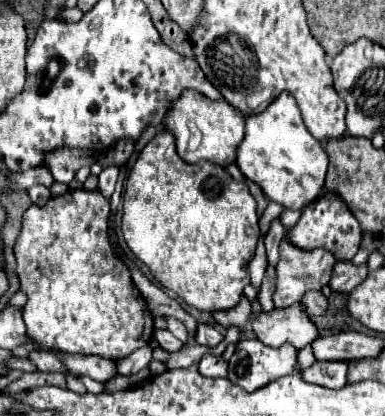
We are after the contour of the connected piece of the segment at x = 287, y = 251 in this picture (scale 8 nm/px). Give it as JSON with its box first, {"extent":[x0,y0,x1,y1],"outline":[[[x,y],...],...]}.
{"extent":[274,238,336,306],"outline":[[[284,238],[280,242],[280,262],[276,266],[278,286],[276,286],[276,294],[274,294],[274,304],[276,306],[292,306],[292,304],[300,302],[306,292],[310,292],[310,290],[320,292],[324,286],[328,286],[334,264],[336,264],[336,256],[332,252],[322,250],[322,248],[302,250],[302,248],[294,246],[288,238]]]}

